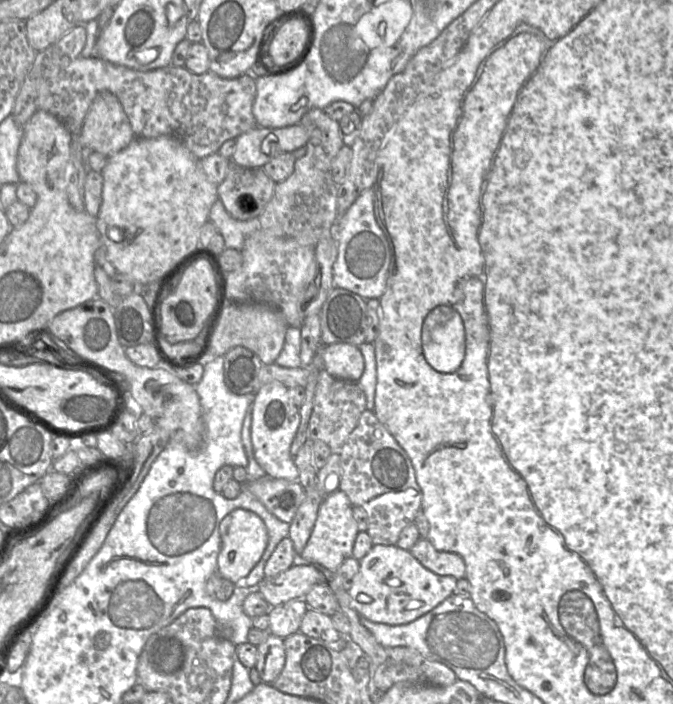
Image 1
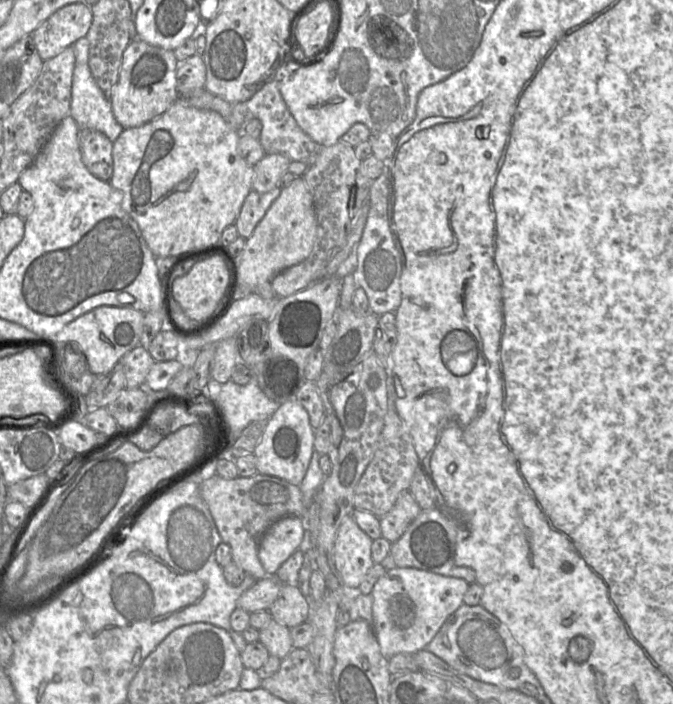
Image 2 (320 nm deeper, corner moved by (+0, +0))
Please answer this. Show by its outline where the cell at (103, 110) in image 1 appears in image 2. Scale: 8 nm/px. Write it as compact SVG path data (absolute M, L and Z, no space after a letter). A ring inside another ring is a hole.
M133 39L124 51L119 78L110 102L116 121L124 128L146 124L162 115L179 97L176 88L177 62L174 51Z

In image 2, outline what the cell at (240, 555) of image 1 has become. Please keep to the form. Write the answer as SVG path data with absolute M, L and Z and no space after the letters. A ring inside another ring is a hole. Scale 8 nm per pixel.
M302 516L283 517L267 529L258 547L258 557L267 575L275 575L279 567L299 549L305 530L305 517Z

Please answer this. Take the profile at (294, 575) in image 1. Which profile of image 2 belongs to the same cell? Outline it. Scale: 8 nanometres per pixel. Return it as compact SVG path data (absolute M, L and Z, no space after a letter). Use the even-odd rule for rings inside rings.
M266 575L256 581L240 596L237 600L237 607L248 613L261 610L269 611L271 605L277 599L283 584L275 575Z

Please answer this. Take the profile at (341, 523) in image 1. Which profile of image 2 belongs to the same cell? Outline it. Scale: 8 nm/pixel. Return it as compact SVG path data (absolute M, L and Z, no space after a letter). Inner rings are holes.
M352 514L339 526L334 543L334 562L345 586L358 589L374 562L372 539L358 526Z

